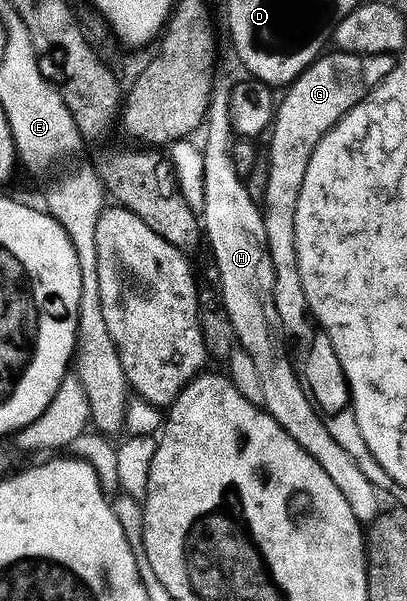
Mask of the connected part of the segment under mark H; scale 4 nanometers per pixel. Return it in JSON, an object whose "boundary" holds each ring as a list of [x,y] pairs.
{"boundary":[[[214,86],[206,113],[206,129],[205,143],[201,147],[204,157],[204,205],[201,208],[203,231],[206,242],[211,245],[219,273],[219,301],[227,309],[238,346],[253,357],[258,370],[263,390],[261,405],[326,470],[327,477],[346,498],[351,513],[363,525],[367,525],[380,514],[380,494],[351,457],[349,447],[335,439],[322,419],[324,416],[309,401],[282,333],[282,322],[275,308],[274,266],[271,265],[270,251],[267,249],[264,212],[260,204],[255,203],[244,184],[244,178],[235,171],[235,132],[230,117],[228,86]]]}

